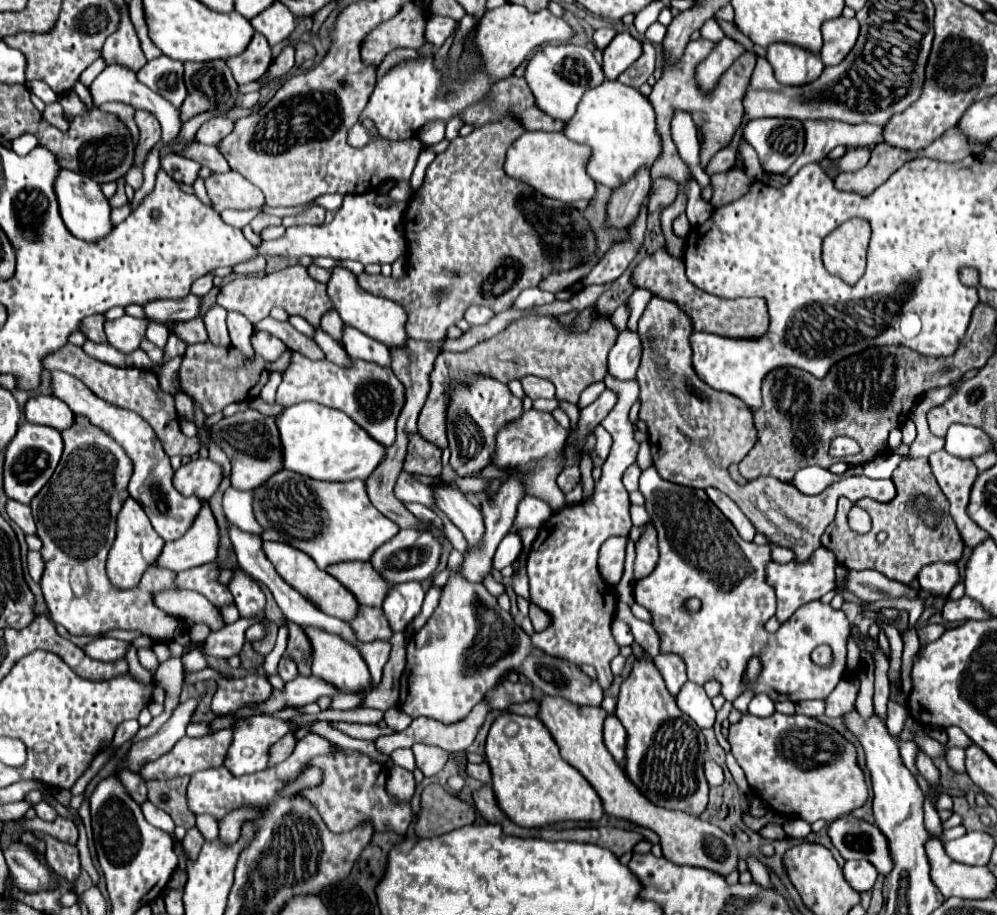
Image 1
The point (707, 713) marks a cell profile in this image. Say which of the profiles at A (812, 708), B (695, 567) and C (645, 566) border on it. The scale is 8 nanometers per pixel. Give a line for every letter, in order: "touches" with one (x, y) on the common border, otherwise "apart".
A: apart
B: touches (695, 682)
C: apart

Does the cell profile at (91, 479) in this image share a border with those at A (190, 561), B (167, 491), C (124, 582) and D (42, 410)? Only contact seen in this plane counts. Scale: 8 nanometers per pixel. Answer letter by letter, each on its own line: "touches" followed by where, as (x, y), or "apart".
A: touches (166, 567)
B: touches (116, 442)
C: touches (108, 553)
D: touches (69, 426)

